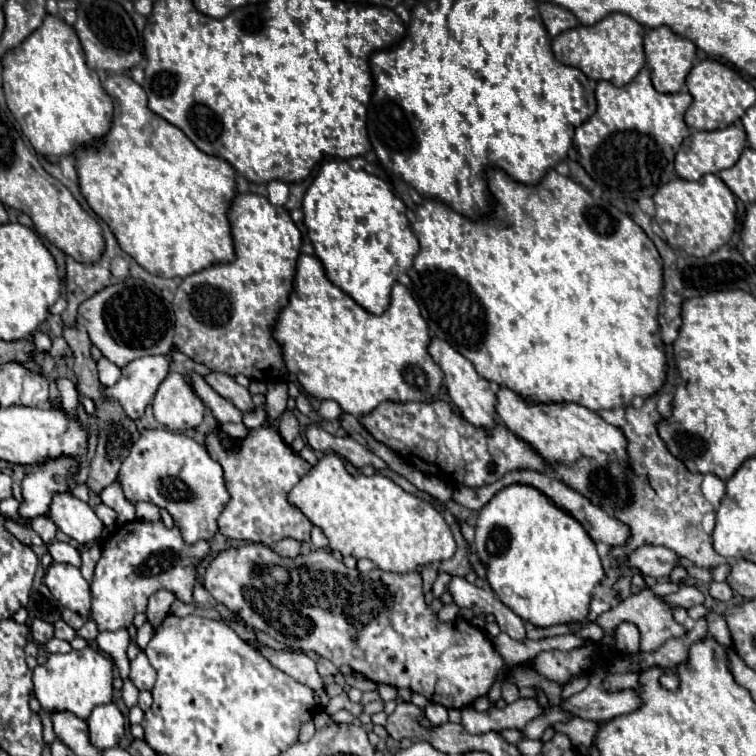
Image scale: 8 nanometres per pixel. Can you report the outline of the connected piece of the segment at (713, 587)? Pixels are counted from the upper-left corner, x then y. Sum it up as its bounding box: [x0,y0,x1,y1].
[710,582,734,602]

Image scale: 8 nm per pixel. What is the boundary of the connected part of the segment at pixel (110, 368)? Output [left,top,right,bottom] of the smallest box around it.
[98,360,120,386]

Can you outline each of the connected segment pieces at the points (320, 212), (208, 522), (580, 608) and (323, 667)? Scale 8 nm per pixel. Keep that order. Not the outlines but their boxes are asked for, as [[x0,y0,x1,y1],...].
[[302,160,418,314],[118,430,228,546],[474,484,604,626],[317,657,339,677]]

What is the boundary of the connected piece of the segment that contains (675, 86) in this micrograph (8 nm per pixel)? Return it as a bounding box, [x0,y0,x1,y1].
[644,26,696,92]

